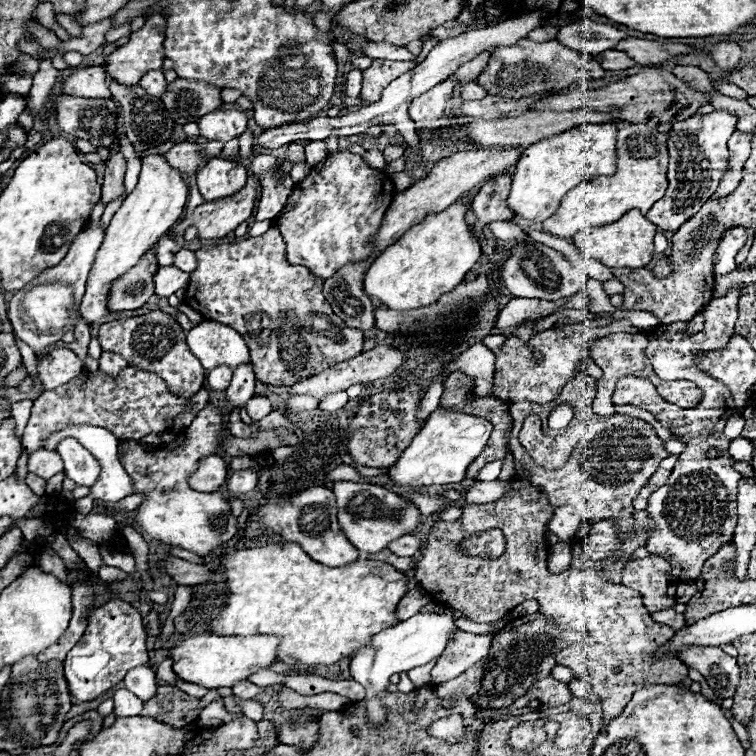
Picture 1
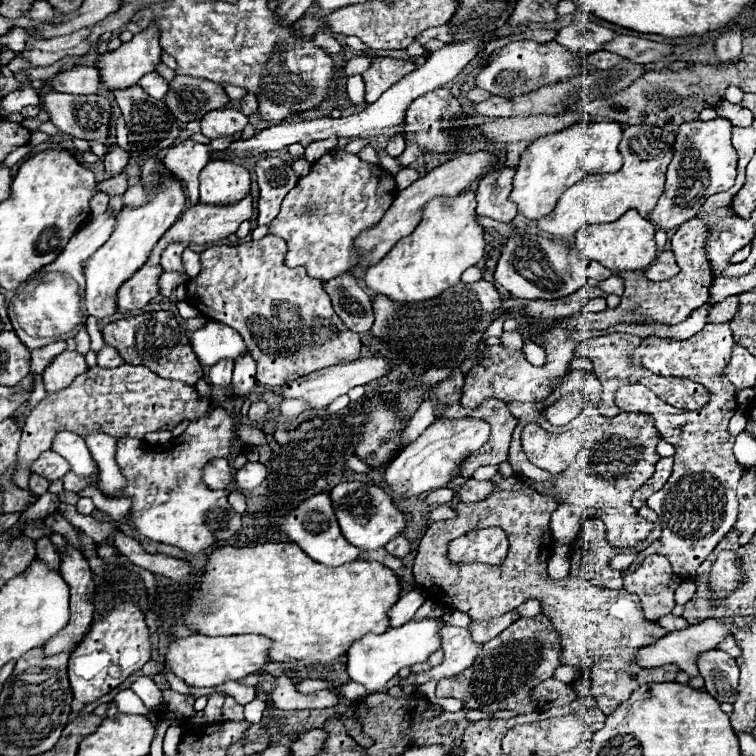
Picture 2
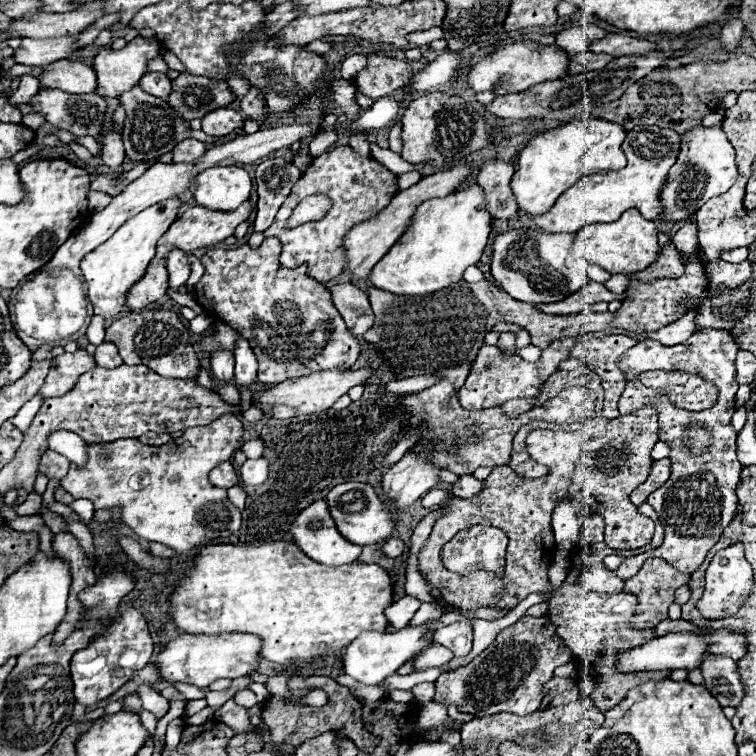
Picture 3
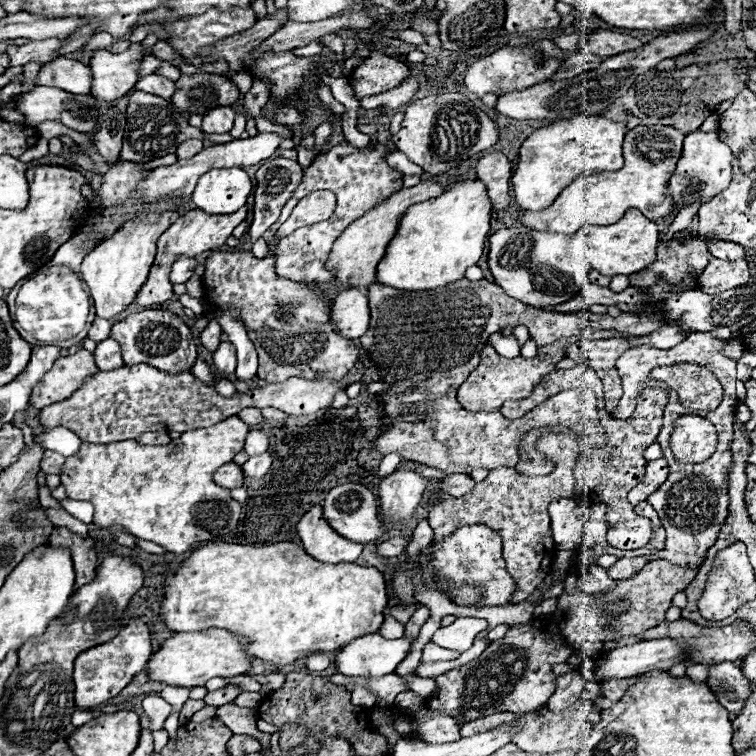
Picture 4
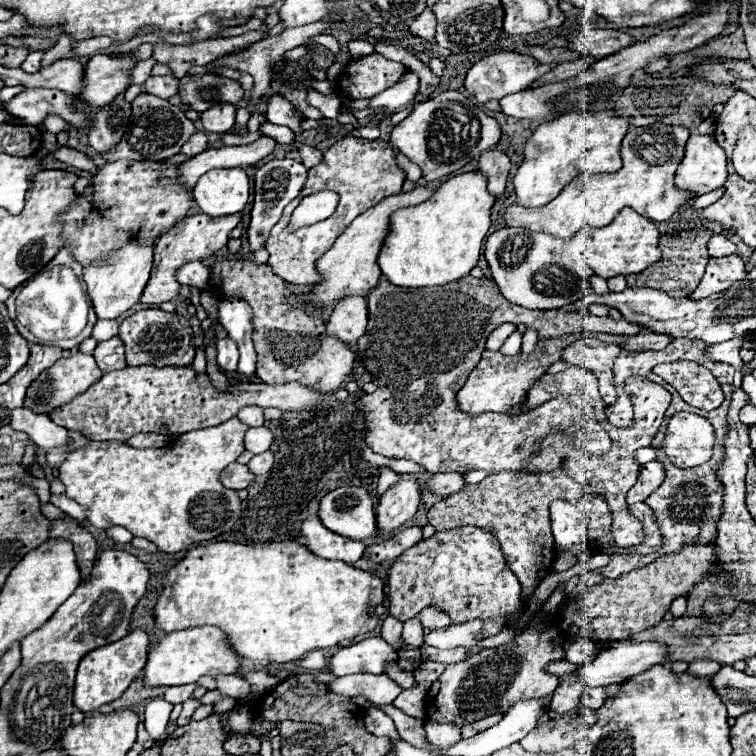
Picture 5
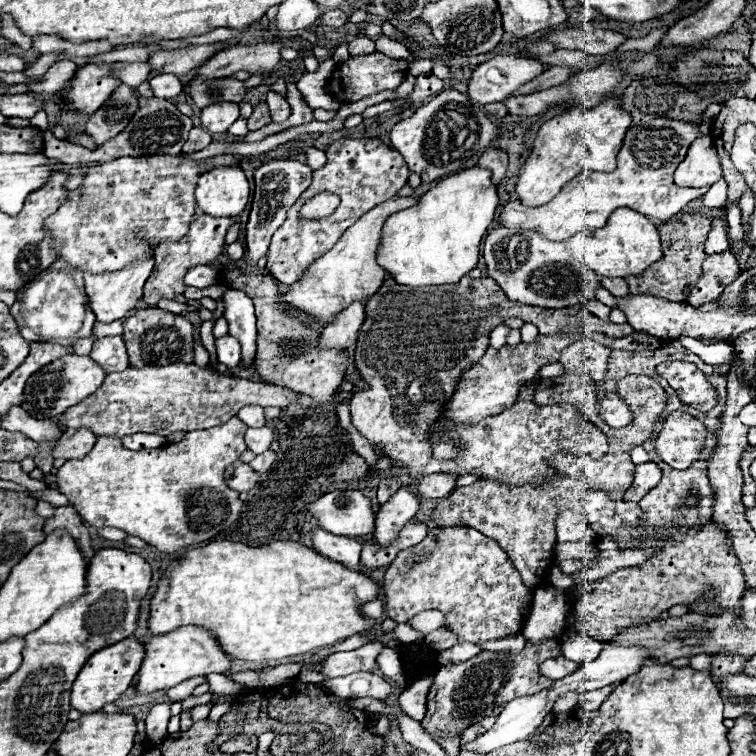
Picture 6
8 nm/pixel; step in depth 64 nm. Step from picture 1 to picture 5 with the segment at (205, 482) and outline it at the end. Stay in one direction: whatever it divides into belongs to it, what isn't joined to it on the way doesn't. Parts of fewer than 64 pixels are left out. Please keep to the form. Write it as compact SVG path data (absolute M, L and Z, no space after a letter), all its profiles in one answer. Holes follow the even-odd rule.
M238 462L226 466L220 474L220 482L230 490L246 490L248 486L252 486L254 478L256 476L252 472L248 472L248 468L244 464L238 464Z

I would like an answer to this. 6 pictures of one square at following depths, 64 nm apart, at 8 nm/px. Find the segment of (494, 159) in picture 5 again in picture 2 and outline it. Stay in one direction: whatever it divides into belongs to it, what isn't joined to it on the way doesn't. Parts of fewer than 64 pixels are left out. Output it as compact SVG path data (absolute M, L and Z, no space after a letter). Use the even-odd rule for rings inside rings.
M496 166L488 172L488 176L478 180L478 206L476 212L486 218L494 218L500 222L510 222L518 210L510 200L512 192L514 168Z

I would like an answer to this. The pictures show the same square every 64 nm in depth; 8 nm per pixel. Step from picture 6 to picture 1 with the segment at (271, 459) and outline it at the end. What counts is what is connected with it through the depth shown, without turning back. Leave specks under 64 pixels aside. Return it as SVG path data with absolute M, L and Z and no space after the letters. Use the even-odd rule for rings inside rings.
M254 468L238 470L238 472L234 472L234 474L230 476L228 488L230 488L230 492L234 492L234 494L244 494L244 492L250 492L250 490L256 488L258 478L260 478L260 476L258 476L258 472L256 472Z

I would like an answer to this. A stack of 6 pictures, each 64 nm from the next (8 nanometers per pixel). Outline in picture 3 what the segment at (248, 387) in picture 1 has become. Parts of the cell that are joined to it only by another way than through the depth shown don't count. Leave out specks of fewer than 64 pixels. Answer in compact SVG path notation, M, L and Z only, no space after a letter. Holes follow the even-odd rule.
M238 334L238 348L234 348L234 356L236 356L234 382L240 386L250 386L256 380L258 362L256 362L256 356L254 356L250 344L244 340L242 334Z

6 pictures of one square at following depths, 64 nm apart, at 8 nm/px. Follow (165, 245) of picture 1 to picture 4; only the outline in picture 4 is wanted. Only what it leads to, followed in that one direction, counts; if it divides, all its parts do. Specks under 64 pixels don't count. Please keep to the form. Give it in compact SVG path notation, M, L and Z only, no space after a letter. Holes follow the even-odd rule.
M180 258L180 260L176 260L174 266L172 266L172 274L170 274L172 284L186 284L194 276L196 266L198 266L196 258Z

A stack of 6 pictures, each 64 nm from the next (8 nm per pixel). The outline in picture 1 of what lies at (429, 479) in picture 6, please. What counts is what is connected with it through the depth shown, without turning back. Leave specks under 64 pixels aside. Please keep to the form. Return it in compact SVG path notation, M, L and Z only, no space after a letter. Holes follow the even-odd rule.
M500 480L474 482L472 486L466 486L464 500L468 504L486 504L486 502L502 498L508 490L510 490L510 484L508 482L500 482Z

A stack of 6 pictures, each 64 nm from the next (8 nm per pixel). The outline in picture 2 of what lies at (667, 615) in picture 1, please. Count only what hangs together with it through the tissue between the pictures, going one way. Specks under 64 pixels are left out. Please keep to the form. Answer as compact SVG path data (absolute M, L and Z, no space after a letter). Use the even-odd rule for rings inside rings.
M672 614L662 616L662 618L658 620L658 624L662 624L662 628L666 628L666 632L674 632L674 630L678 630L678 628L688 628L688 626L690 626L684 618L676 618L676 616L672 616Z

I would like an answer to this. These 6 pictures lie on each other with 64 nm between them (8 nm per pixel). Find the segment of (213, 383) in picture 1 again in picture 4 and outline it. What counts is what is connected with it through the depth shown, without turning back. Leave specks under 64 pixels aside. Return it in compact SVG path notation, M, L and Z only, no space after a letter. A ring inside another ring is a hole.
M220 342L218 350L214 352L214 368L220 376L230 376L236 370L236 348L230 342Z

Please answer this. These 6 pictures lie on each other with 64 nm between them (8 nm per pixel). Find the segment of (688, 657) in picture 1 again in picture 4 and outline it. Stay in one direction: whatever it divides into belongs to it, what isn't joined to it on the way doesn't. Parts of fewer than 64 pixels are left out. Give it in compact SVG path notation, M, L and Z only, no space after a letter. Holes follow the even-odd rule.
M720 662L710 668L710 676L706 680L710 690L716 694L718 702L728 712L740 712L746 704L746 700L752 694L750 680L742 674L740 668L736 668L732 662Z

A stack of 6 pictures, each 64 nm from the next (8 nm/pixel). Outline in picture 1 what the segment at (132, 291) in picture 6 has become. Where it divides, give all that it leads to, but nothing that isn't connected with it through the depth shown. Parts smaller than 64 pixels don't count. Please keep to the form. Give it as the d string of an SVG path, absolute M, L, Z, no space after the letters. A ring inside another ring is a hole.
M164 156L142 158L142 172L140 172L138 186L126 196L124 204L110 220L106 238L104 238L100 250L96 252L96 260L88 274L86 294L80 304L80 316L88 324L110 314L108 292L110 292L112 282L118 280L118 276L126 274L132 268L132 264L138 264L138 258L142 258L146 254L146 250L150 250L158 242L158 238L164 236L182 218L186 198L188 198L186 182L174 168L168 166Z

